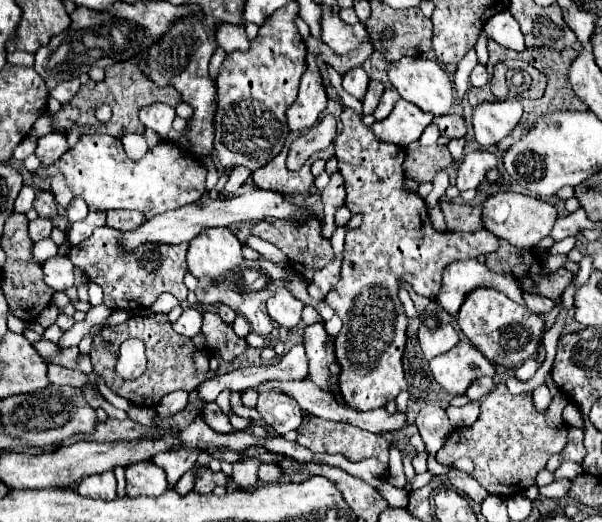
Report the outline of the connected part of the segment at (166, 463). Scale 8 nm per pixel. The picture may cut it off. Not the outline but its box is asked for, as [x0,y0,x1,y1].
[152,414,260,486]

